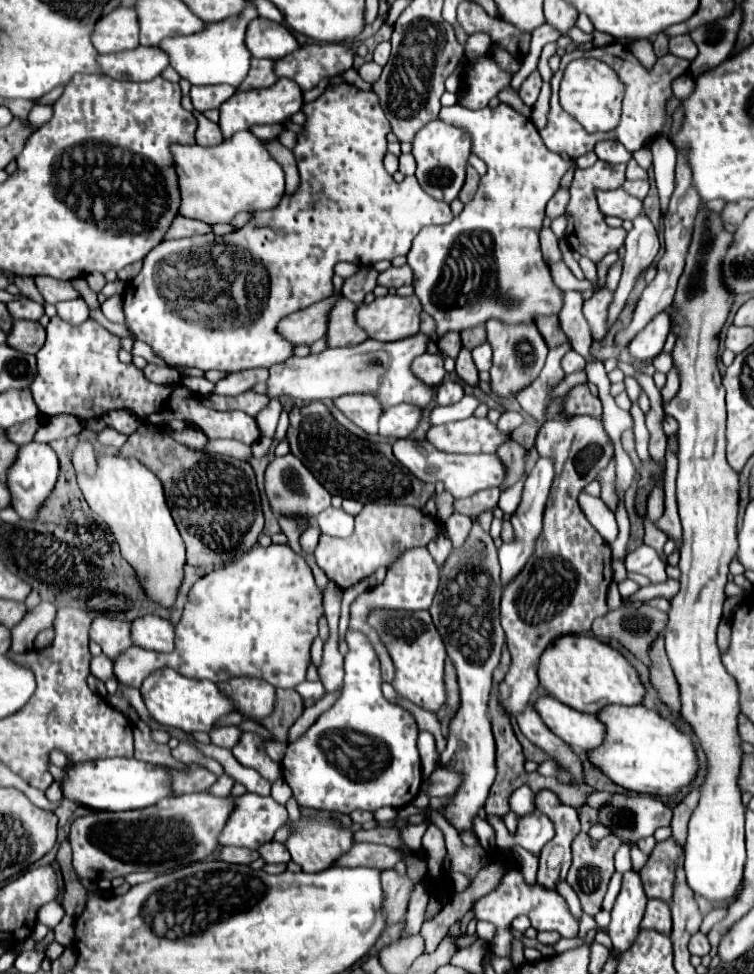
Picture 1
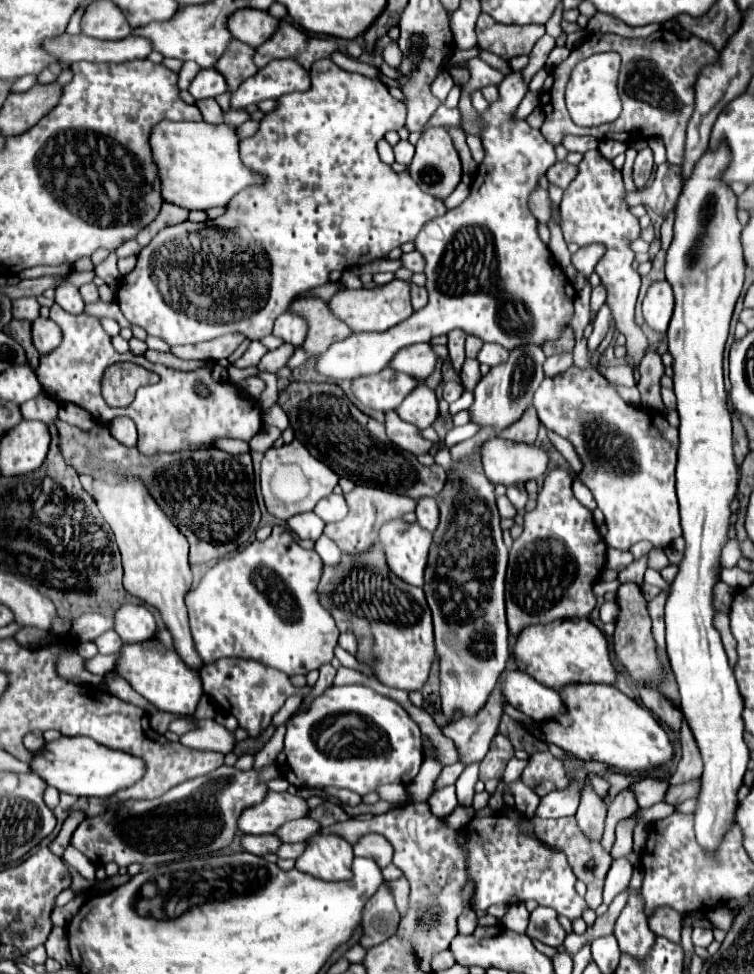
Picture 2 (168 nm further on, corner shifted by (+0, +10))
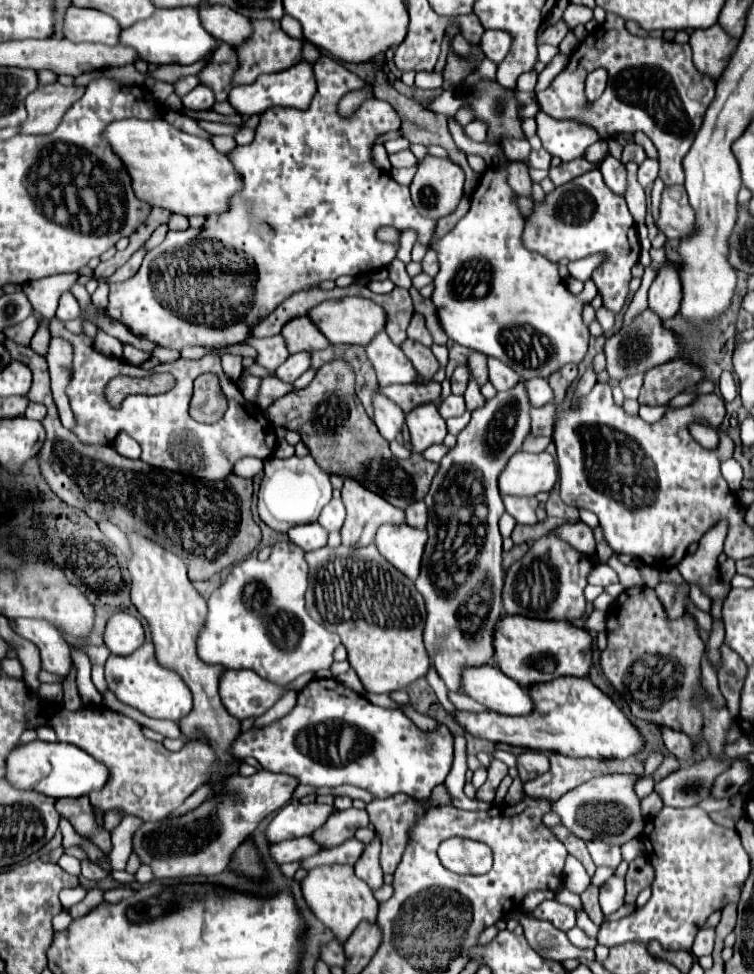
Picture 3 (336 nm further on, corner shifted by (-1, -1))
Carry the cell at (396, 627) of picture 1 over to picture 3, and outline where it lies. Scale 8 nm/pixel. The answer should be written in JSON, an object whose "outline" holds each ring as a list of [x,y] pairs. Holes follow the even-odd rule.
{"outline":[[[375,544],[355,550],[323,546],[307,552],[305,562],[309,564],[305,608],[315,622],[341,636],[349,664],[367,692],[389,694],[427,674],[429,656],[423,646],[425,602],[415,584],[383,560]]]}

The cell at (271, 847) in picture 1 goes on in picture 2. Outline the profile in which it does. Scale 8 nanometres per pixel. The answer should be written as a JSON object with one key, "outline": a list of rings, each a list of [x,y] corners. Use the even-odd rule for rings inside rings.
{"outline":[[[308,817],[290,821],[286,825],[282,825],[274,835],[282,841],[282,843],[302,843],[308,837],[312,837],[316,831],[320,829],[320,825]]]}

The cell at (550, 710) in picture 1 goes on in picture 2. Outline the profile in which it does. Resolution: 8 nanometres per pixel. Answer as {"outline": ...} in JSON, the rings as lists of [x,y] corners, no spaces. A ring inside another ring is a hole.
{"outline":[[[518,669],[504,671],[502,693],[510,705],[532,717],[536,723],[558,719],[558,715],[566,713],[566,705],[558,691],[534,681],[534,677]]]}

